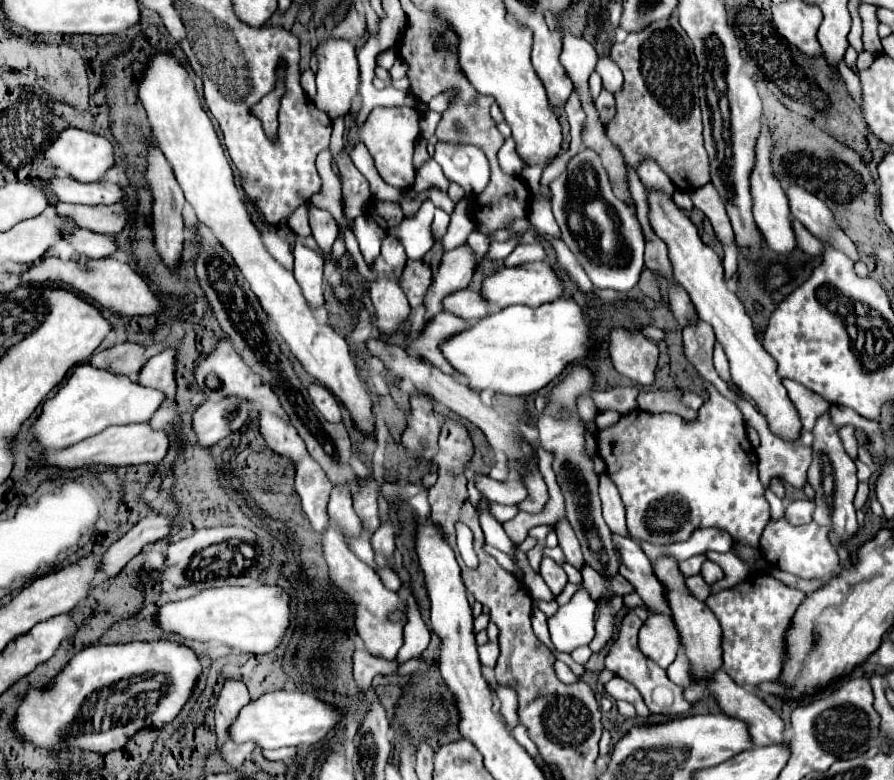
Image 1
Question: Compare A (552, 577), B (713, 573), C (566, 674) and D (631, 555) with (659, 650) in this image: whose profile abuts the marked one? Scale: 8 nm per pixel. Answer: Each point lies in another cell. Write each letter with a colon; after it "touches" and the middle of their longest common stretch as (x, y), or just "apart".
A: apart
B: apart
C: apart
D: touches (661, 613)

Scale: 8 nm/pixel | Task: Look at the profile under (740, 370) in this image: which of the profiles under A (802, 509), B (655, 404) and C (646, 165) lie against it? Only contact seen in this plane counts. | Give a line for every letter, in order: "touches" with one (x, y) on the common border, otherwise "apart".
A: apart
B: apart
C: touches (658, 190)

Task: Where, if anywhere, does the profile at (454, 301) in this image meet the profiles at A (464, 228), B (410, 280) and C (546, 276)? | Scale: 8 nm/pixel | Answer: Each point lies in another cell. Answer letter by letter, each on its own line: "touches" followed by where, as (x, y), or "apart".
A: apart
B: apart
C: touches (486, 300)

